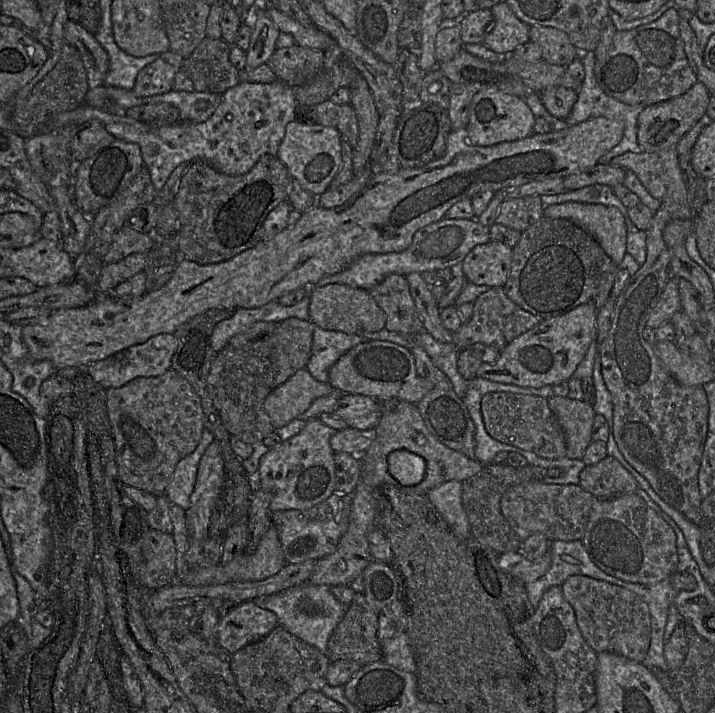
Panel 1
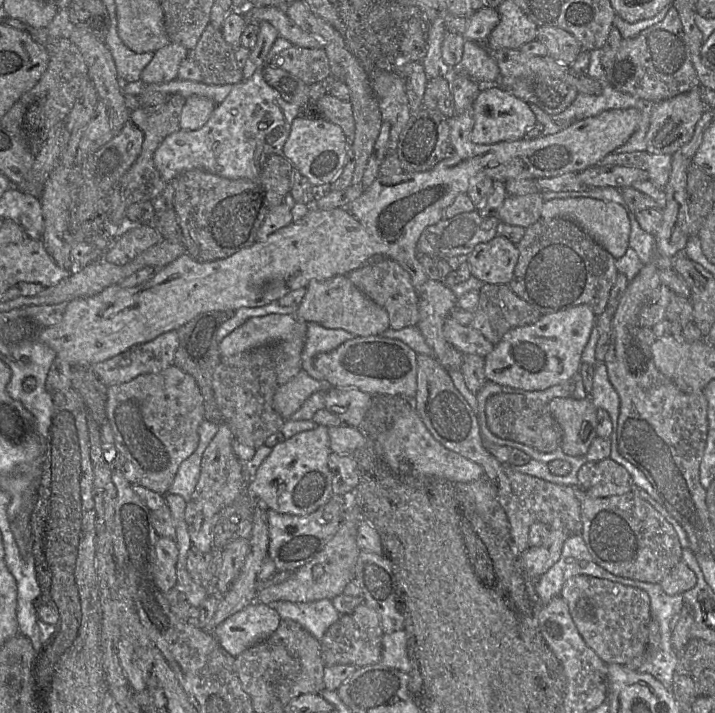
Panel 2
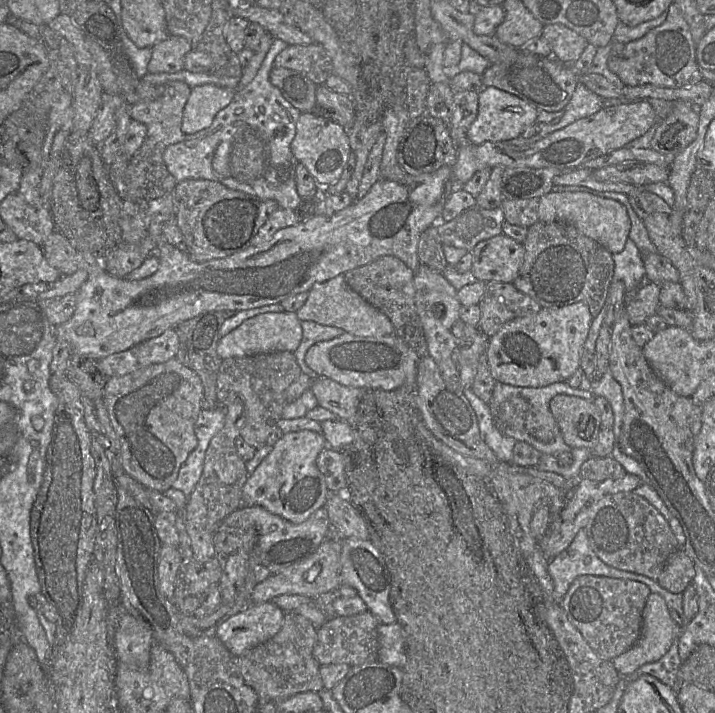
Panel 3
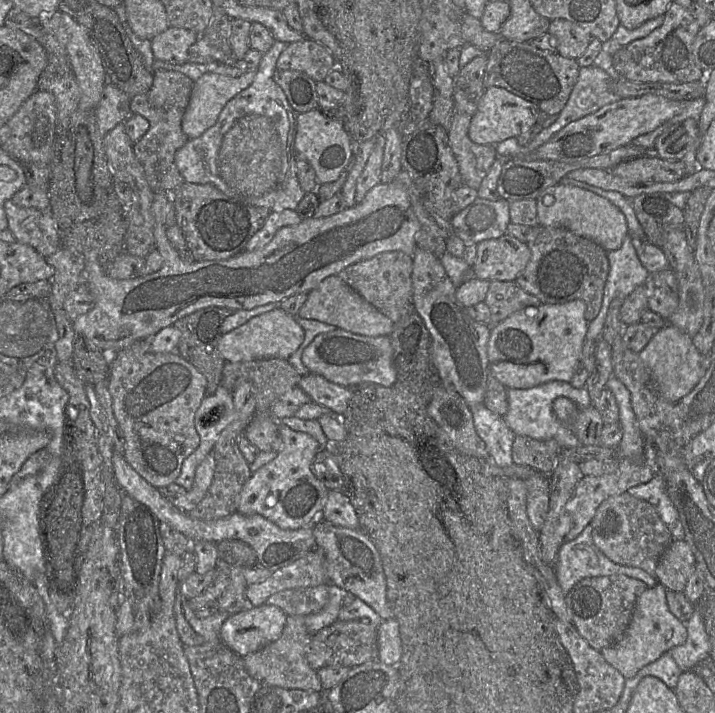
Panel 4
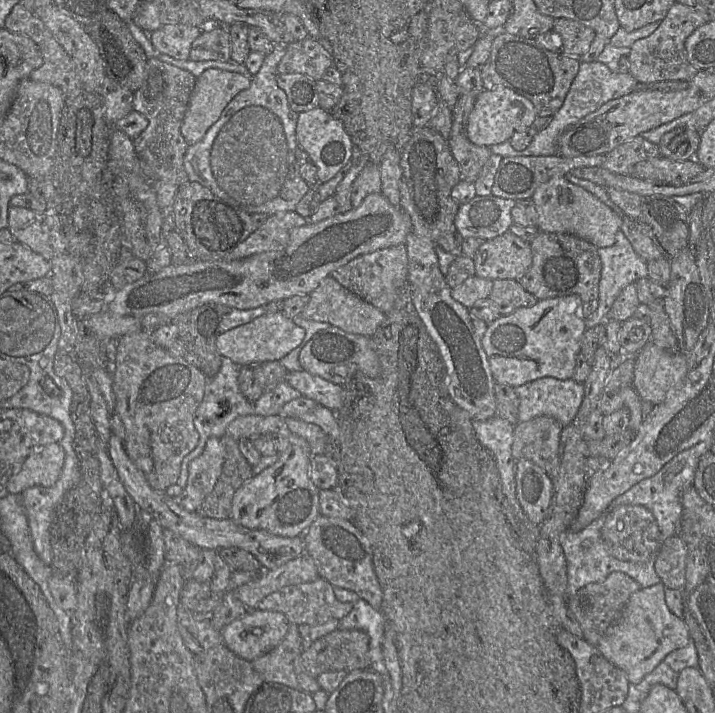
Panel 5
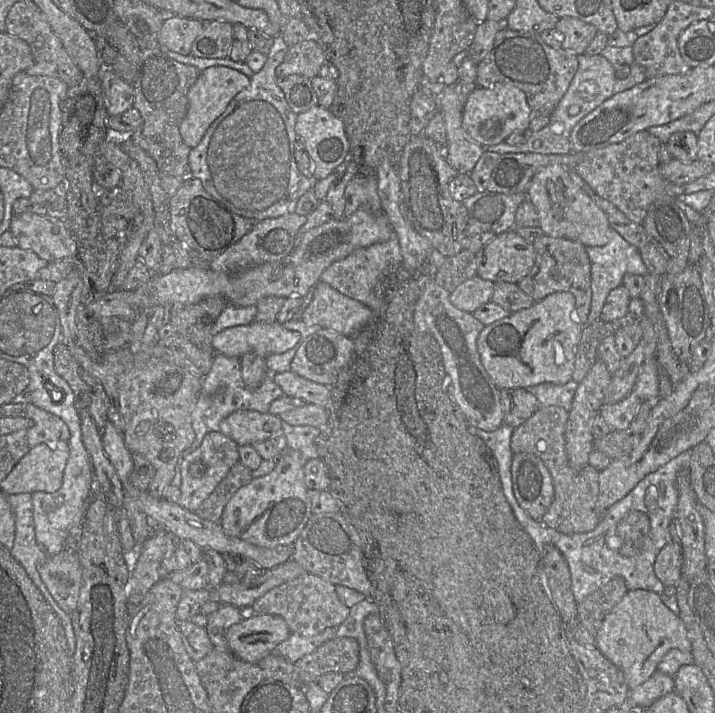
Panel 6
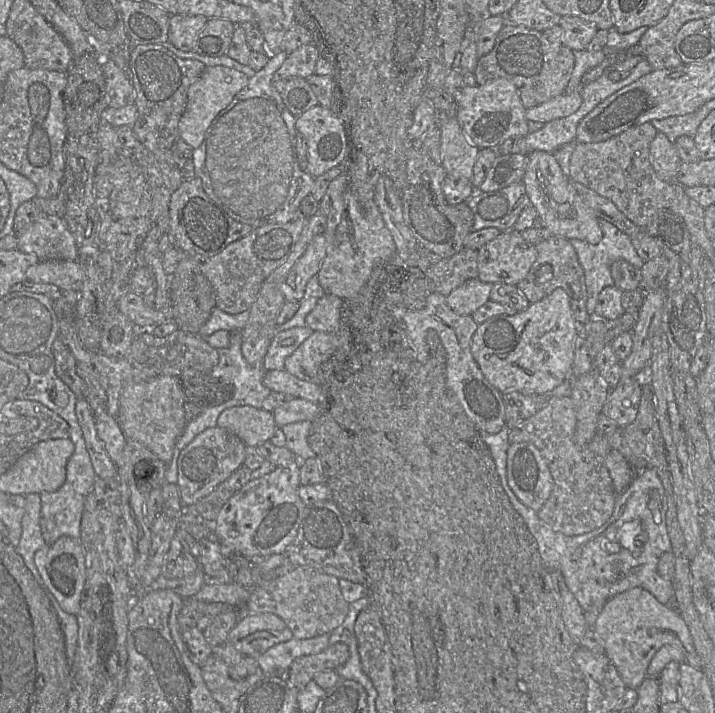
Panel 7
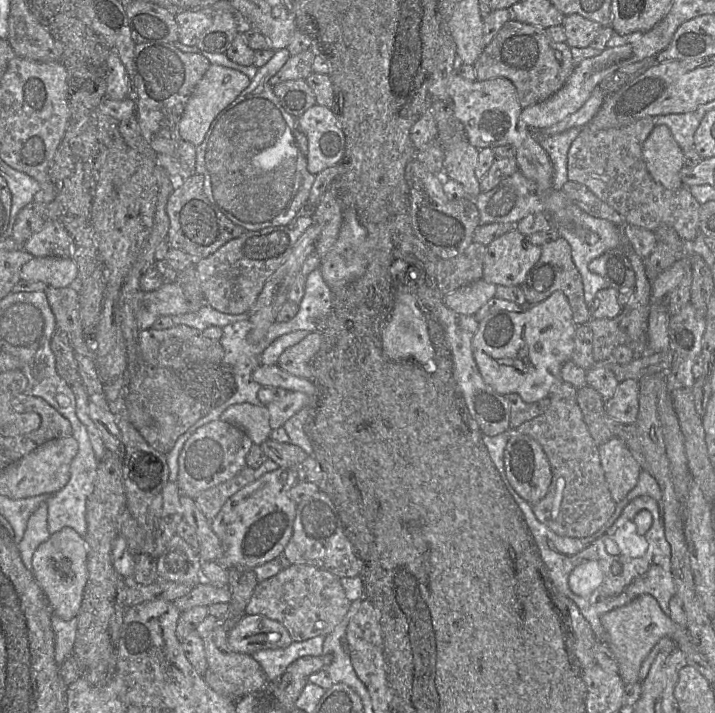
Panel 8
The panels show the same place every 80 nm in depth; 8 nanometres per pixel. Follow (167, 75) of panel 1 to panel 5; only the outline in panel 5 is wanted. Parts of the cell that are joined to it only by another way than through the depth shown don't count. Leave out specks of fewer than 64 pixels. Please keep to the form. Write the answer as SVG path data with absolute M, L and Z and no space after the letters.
M164 23L149 36L157 53L166 54L178 60L188 60L192 43L202 30L203 28L190 25Z

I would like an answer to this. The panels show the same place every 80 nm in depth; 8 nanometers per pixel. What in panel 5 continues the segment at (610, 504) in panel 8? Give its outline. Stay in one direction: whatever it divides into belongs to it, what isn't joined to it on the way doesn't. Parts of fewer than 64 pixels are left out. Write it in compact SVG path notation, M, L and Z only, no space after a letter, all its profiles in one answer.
M538 416L514 427L512 455L540 466L548 476L556 477L560 466L559 446L563 427L552 417Z

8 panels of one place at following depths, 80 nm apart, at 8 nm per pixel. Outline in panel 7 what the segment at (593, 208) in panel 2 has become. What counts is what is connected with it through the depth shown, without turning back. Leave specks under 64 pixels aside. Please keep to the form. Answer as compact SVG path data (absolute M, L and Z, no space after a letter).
M537 150L527 155L528 165L523 177L531 205L537 210L544 228L553 236L577 239L591 245L598 244L603 237L599 219L595 212L582 200L555 159L553 153Z

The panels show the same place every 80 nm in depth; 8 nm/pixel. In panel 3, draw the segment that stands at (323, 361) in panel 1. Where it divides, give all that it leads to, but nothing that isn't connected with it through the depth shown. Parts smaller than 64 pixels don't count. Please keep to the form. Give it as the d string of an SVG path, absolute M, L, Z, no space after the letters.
M301 321L301 326L303 337L299 347L293 353L302 373L314 380L319 376L305 363L306 352L314 344L332 340L344 334L345 331L335 326L326 326L314 321Z

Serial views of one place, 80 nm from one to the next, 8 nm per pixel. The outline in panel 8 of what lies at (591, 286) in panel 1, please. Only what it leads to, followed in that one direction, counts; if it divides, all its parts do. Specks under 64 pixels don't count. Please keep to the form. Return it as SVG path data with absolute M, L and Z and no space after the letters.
M558 237L554 241L543 244L541 249L539 261L527 273L524 283L519 286L524 293L527 305L538 304L547 299L555 291L561 291L568 299L575 325L588 324L591 316L584 300L582 277L572 260L569 243L563 237Z

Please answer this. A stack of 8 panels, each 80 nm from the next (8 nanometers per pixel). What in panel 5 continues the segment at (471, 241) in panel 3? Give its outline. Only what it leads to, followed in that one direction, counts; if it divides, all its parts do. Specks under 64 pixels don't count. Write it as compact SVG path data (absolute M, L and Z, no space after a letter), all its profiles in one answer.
M493 194L487 196L476 195L471 201L460 205L454 221L455 227L463 239L494 239L509 231L513 224L511 210L515 204L515 200L504 199Z

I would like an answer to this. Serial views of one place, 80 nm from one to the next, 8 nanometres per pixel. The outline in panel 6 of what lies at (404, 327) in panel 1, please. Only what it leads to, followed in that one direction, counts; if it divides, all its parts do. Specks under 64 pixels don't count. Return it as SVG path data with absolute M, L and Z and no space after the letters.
M393 236L386 242L359 248L346 258L334 262L322 272L320 281L330 285L339 293L366 305L375 313L382 307L382 297L377 297L376 284L390 271L401 266L402 262L399 241Z

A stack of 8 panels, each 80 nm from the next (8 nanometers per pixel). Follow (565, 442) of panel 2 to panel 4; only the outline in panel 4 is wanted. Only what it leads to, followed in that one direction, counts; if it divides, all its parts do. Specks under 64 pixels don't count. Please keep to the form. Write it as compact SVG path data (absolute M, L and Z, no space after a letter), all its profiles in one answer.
M558 397L553 401L552 408L557 419L572 429L580 444L599 444L604 423L593 405L580 409L569 398Z

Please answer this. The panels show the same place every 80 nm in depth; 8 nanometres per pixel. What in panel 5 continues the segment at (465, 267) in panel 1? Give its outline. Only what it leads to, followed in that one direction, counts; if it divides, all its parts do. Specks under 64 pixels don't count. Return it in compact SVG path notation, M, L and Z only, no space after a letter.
M507 231L494 239L485 240L474 256L475 275L490 280L519 280L532 265L532 250L530 243Z

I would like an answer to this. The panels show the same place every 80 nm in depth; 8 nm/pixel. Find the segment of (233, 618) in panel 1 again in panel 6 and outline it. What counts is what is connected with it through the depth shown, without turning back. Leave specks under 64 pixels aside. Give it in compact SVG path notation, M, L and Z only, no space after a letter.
M247 614L227 630L230 652L237 658L257 664L290 636L286 621L279 615Z

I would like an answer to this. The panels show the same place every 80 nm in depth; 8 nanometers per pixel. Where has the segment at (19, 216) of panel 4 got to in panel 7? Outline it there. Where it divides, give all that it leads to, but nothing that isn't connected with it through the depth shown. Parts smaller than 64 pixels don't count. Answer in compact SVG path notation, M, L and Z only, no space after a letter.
M46 215L23 231L16 233L20 251L35 254L40 260L77 260L78 249L74 236L68 230L63 218Z

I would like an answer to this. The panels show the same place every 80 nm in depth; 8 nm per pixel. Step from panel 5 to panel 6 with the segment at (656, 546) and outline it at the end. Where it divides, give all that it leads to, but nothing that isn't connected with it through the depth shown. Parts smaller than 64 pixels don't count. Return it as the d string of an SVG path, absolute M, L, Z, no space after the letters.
M641 511L628 512L616 527L616 535L622 540L619 553L624 557L638 555L650 532L649 516Z

